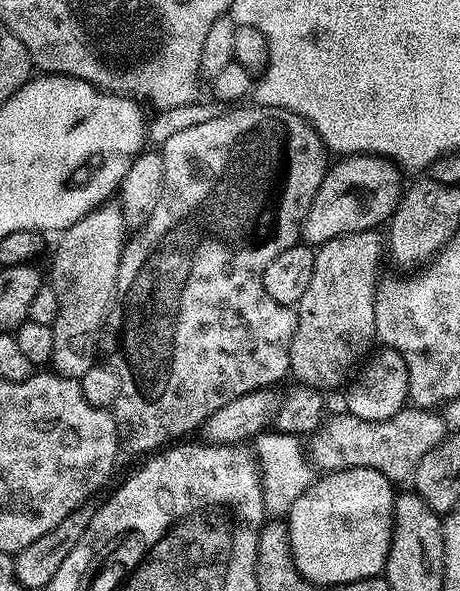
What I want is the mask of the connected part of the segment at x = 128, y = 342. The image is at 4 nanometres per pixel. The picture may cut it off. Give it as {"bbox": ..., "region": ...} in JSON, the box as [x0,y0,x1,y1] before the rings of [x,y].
{"bbox":[111,105,327,453],"region":[[[237,105],[232,109],[225,109],[222,115],[217,115],[214,119],[193,123],[166,137],[165,144],[159,147],[163,165],[162,192],[159,193],[155,209],[150,212],[145,223],[133,231],[134,235],[132,232],[125,248],[121,250],[115,292],[116,302],[121,302],[121,336],[117,339],[117,348],[114,349],[111,360],[111,366],[119,377],[119,397],[111,410],[117,426],[117,438],[124,450],[126,447],[129,451],[156,453],[176,444],[196,427],[197,430],[204,428],[211,413],[223,409],[223,405],[235,401],[235,397],[243,397],[243,393],[251,393],[264,387],[273,387],[284,375],[290,374],[289,350],[297,324],[297,312],[294,308],[279,305],[271,301],[271,297],[267,297],[267,289],[263,289],[263,269],[267,269],[267,265],[271,265],[272,259],[279,257],[283,249],[298,242],[301,220],[313,203],[315,193],[319,193],[319,185],[327,170],[327,148],[321,142],[320,135],[295,113],[278,107],[245,106]]]}

